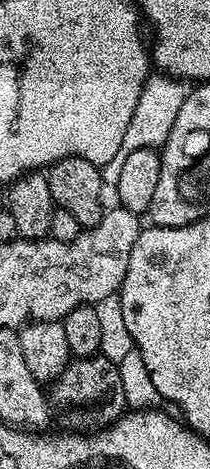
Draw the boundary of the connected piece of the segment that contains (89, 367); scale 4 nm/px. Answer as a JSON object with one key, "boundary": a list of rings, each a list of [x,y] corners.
{"boundary":[[[103,356],[93,358],[74,358],[60,372],[60,376],[54,379],[48,390],[48,398],[56,411],[56,422],[59,422],[61,429],[66,432],[93,432],[103,430],[110,426],[116,419],[127,413],[126,397],[124,396],[124,384],[120,380],[118,363]]]}

